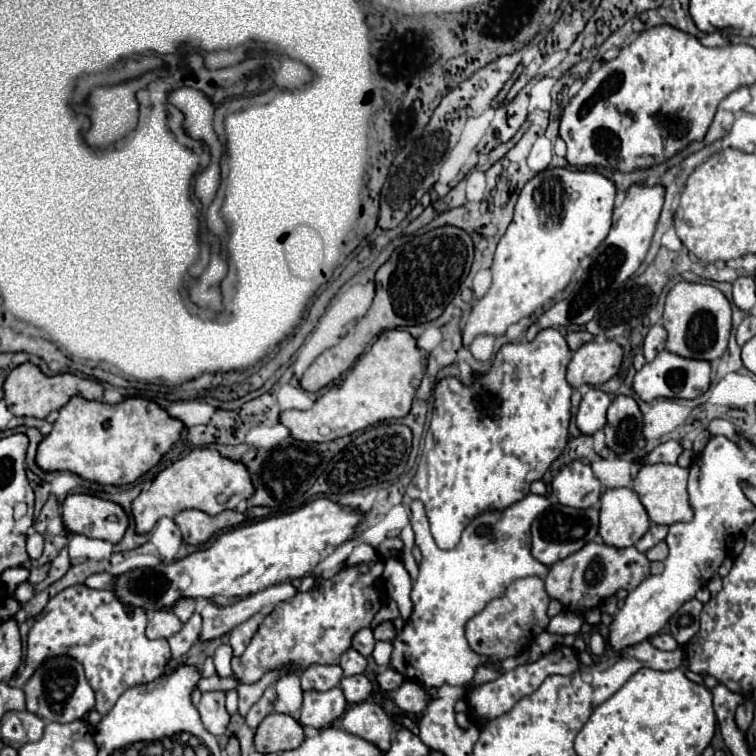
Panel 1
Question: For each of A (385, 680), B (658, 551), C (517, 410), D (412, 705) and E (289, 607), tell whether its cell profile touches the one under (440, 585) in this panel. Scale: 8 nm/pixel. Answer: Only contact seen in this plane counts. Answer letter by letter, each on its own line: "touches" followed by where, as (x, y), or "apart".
A: touches (397, 671)
B: apart
C: touches (432, 533)
D: touches (417, 683)
E: apart

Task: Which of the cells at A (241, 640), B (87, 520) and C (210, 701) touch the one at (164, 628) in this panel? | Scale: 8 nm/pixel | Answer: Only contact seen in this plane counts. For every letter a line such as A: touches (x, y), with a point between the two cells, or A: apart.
A: apart
B: apart
C: apart

